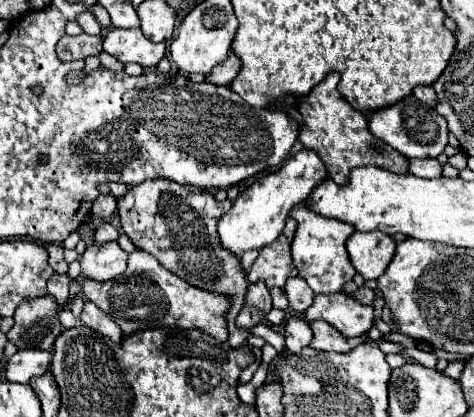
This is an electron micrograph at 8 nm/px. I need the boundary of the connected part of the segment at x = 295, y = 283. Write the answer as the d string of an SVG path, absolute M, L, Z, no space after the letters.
M300 276L290 278L284 286L284 292L288 296L290 308L298 314L304 314L308 310L308 306L312 306L312 300L316 296L314 290L308 286L308 282L304 282Z

